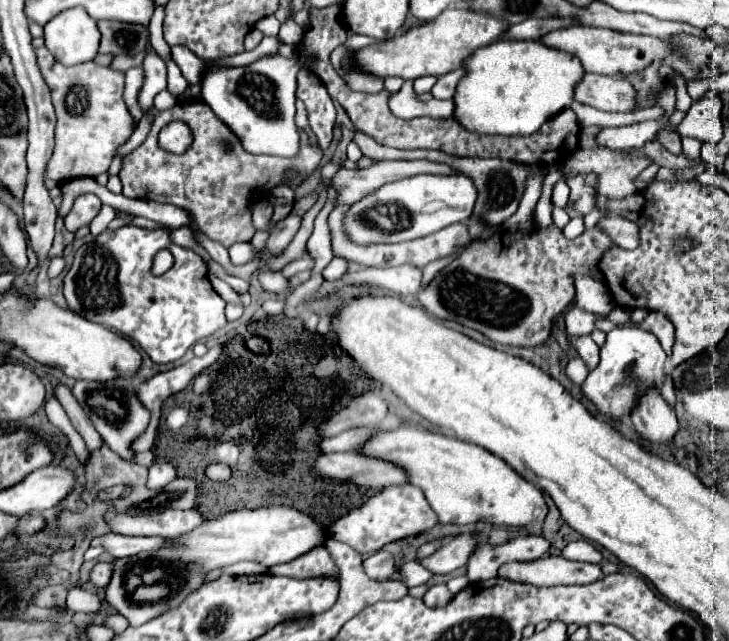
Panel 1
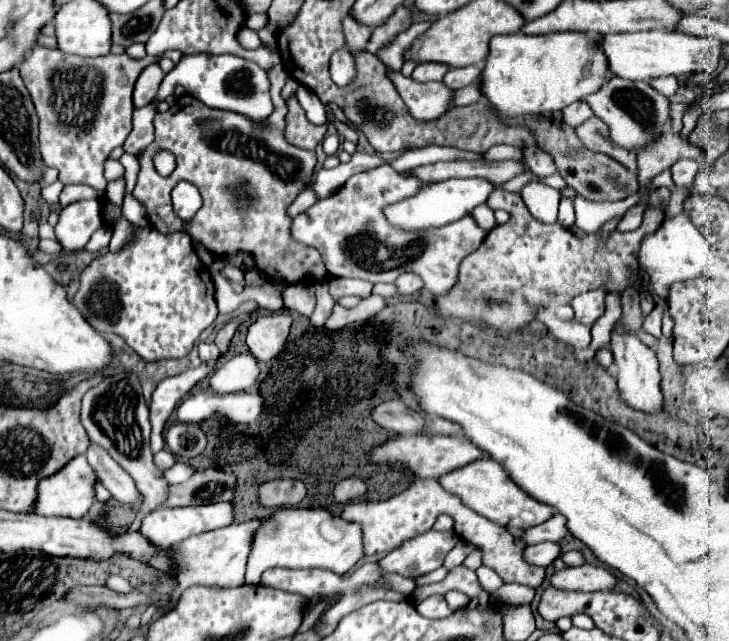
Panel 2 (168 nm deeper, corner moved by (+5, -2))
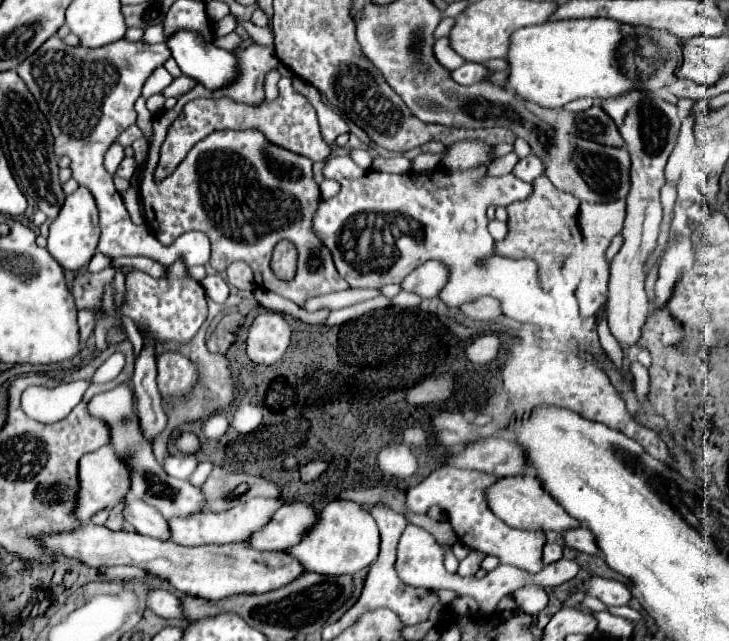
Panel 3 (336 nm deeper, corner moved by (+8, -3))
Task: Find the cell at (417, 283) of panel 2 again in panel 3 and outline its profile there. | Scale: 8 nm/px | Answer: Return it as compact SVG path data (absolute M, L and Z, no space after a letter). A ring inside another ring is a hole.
M428 260L422 266L418 266L412 274L406 276L406 280L402 282L402 290L420 294L422 298L438 298L440 290L446 286L450 278L450 270L444 262L438 260Z

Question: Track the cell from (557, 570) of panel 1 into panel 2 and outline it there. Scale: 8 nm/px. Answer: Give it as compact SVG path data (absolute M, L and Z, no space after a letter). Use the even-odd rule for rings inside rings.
M599 565L563 567L549 577L549 583L563 591L607 591L615 587L615 575Z

